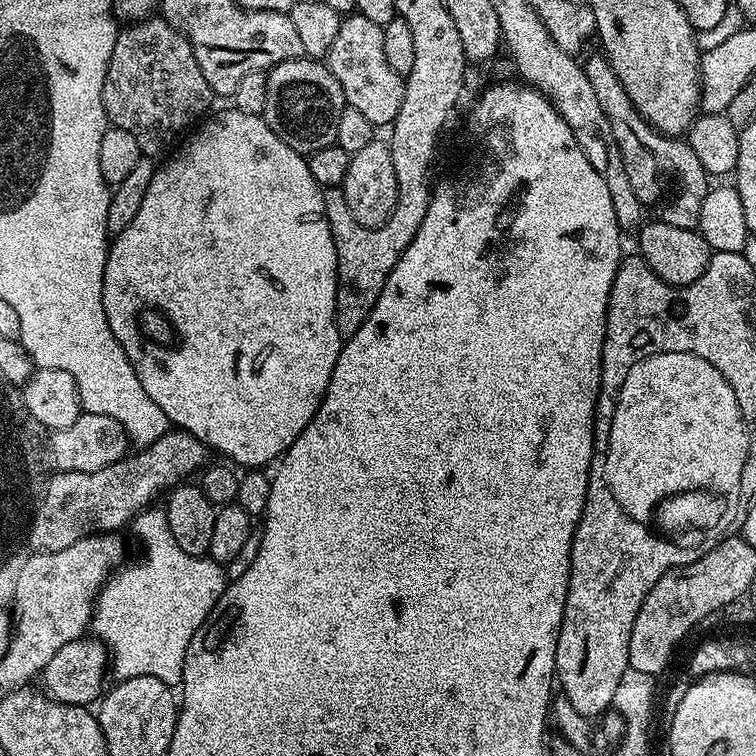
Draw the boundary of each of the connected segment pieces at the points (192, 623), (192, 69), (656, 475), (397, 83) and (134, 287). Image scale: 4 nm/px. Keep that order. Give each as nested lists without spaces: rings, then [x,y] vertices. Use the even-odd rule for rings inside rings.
[[[149,506],[132,521],[131,531],[136,531],[140,544],[144,547],[144,557],[137,564],[125,563],[116,569],[100,595],[96,597],[96,606],[92,614],[90,632],[108,649],[110,657],[110,672],[117,681],[149,676],[158,678],[169,686],[179,685],[182,681],[182,670],[186,650],[190,646],[190,638],[206,622],[210,610],[218,602],[226,587],[226,572],[215,560],[205,556],[191,556],[174,542],[174,535],[170,532],[165,509]]]
[[[153,14],[147,20],[137,20],[117,31],[114,54],[110,54],[110,66],[102,86],[104,114],[111,127],[134,134],[145,157],[156,158],[171,142],[175,132],[182,131],[187,124],[195,125],[209,111],[207,108],[212,104],[212,96],[214,90],[206,82],[202,66],[198,66],[198,58],[194,58],[190,42],[177,28],[170,26],[163,16]]]
[[[659,352],[653,356],[647,356],[642,362],[638,362],[634,366],[630,366],[630,370],[624,376],[624,381],[620,387],[620,393],[616,402],[634,402],[634,408],[644,410],[648,406],[648,410],[652,408],[652,402],[658,402],[656,416],[658,424],[660,424],[660,416],[666,418],[662,422],[670,424],[666,430],[674,430],[674,432],[684,432],[686,434],[686,442],[682,444],[684,448],[680,450],[672,450],[666,454],[660,454],[658,458],[652,458],[650,464],[636,464],[626,468],[626,454],[622,454],[620,460],[603,460],[604,462],[604,481],[608,484],[610,494],[614,494],[614,498],[618,502],[618,506],[622,506],[622,510],[626,510],[626,514],[630,514],[630,518],[651,521],[657,511],[658,505],[673,496],[680,489],[685,480],[688,479],[688,490],[710,492],[713,494],[725,494],[731,490],[739,489],[740,475],[742,474],[742,466],[746,466],[746,454],[748,453],[748,431],[744,425],[744,415],[738,406],[738,398],[734,398],[734,390],[730,390],[730,382],[726,382],[726,378],[722,378],[722,374],[718,374],[718,370],[714,370],[714,366],[710,366],[710,362],[706,362],[706,358],[698,358],[689,352]],[[678,420],[678,428],[672,428],[672,422]]]
[[[359,14],[345,15],[326,57],[328,69],[334,78],[338,78],[338,86],[342,86],[345,105],[358,110],[374,126],[391,125],[404,101],[405,77],[398,75],[390,62],[386,62],[383,33],[383,27],[370,22],[370,18]]]
[[[234,106],[229,107],[229,112],[220,112],[217,116],[211,116],[209,115],[195,129],[197,132],[164,165],[161,163],[157,167],[156,173],[150,178],[150,186],[146,186],[146,194],[142,197],[142,206],[138,209],[134,222],[130,222],[130,226],[126,226],[126,230],[115,233],[114,239],[109,243],[106,270],[102,274],[102,310],[106,310],[106,322],[110,322],[110,334],[114,334],[114,338],[118,338],[126,358],[130,358],[130,362],[134,366],[134,370],[138,374],[138,382],[142,382],[142,390],[146,390],[146,394],[150,394],[150,398],[154,398],[154,402],[161,408],[162,414],[166,414],[169,425],[198,438],[213,453],[221,452],[225,456],[221,456],[225,461],[231,462],[233,465],[245,464],[243,466],[245,469],[256,470],[264,466],[260,464],[270,463],[269,465],[271,465],[273,462],[279,461],[280,457],[287,452],[289,446],[298,438],[298,434],[302,434],[302,430],[308,428],[309,422],[312,421],[318,410],[320,399],[326,394],[326,386],[330,386],[330,374],[334,370],[334,362],[338,362],[338,354],[342,347],[342,337],[336,325],[336,251],[334,250],[334,238],[330,234],[330,226],[324,213],[324,194],[320,184],[314,182],[314,174],[310,174],[307,159],[301,153],[290,150],[290,146],[286,146],[286,142],[282,142],[282,138],[278,138],[278,134],[274,134],[274,130],[270,130],[270,126],[265,122],[263,116],[240,112]],[[145,310],[155,310],[168,320],[171,324],[171,331],[177,337],[180,335],[180,348],[161,346],[159,343],[149,342],[142,338],[140,319]]]

